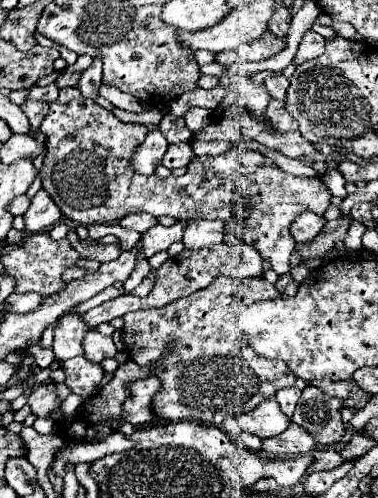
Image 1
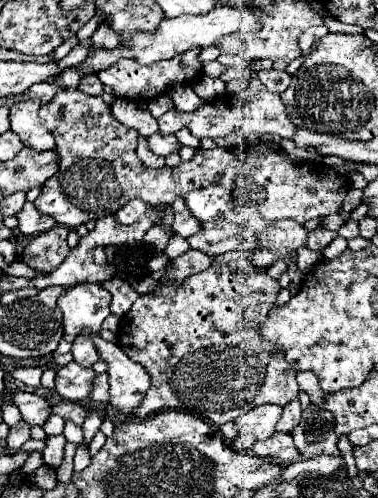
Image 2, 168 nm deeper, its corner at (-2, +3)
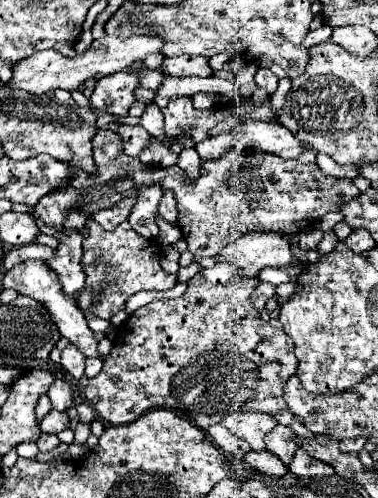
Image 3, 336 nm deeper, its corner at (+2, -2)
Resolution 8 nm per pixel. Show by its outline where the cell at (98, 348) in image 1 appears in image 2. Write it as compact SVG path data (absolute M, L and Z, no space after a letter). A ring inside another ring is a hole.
M77 336L77 340L73 342L73 360L79 362L81 366L93 366L99 360L99 352L95 348L95 344L87 338L87 336Z

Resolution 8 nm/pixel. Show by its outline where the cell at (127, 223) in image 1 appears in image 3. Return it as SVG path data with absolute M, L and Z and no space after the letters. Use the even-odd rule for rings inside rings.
M123 197L117 205L109 207L109 209L101 209L97 213L93 213L91 217L107 231L113 231L121 221L125 221L131 215L131 209L135 205L135 197Z

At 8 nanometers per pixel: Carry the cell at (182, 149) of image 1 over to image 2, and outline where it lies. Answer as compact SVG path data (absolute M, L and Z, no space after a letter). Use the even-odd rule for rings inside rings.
M153 134L153 136L149 136L149 138L147 138L147 142L149 142L151 152L155 152L157 156L163 156L163 158L167 158L169 154L173 154L173 152L179 152L179 150L181 150L181 144L179 144L179 140L177 140L173 134L171 134L171 136Z

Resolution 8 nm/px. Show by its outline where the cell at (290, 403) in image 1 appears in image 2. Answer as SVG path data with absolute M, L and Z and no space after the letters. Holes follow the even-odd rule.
M295 398L283 408L283 416L277 422L277 430L291 432L299 422L301 422L301 404L299 404L299 398Z

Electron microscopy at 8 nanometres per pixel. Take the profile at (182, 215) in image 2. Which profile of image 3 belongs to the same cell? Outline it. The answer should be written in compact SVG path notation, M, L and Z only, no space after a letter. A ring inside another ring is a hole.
M173 191L163 193L159 201L159 215L169 223L177 223L177 201L175 201Z

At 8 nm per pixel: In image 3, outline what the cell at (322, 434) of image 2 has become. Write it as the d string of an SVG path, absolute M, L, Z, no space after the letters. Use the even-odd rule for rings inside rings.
M297 449L289 469L299 477L323 477L323 475L333 475L335 473L331 465L309 457L303 449Z

